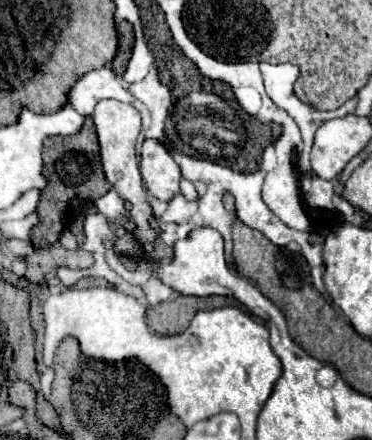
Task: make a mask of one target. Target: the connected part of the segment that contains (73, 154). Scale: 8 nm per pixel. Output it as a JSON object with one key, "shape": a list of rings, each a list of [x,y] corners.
{"shape":[[[85,118],[85,124],[75,136],[49,136],[43,144],[43,174],[47,176],[47,188],[41,192],[41,200],[37,212],[41,222],[33,230],[33,246],[45,248],[59,240],[61,230],[69,228],[71,222],[81,212],[83,202],[95,202],[101,198],[111,186],[103,174],[101,152],[97,142],[97,132],[91,118]]]}

